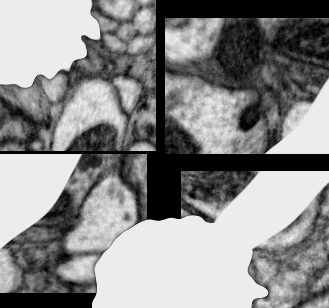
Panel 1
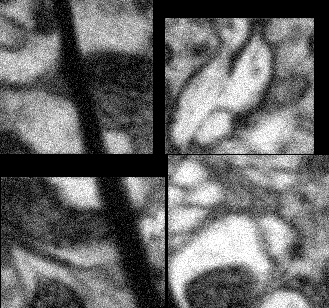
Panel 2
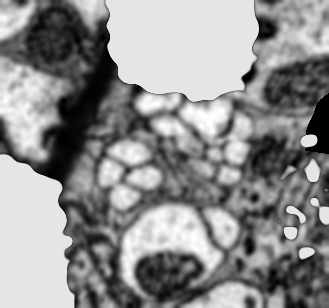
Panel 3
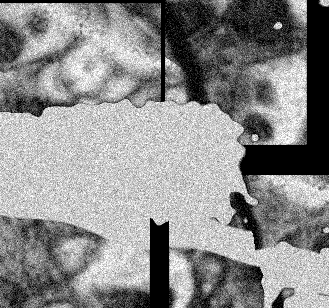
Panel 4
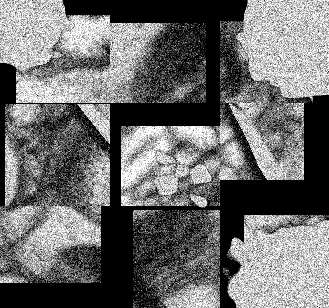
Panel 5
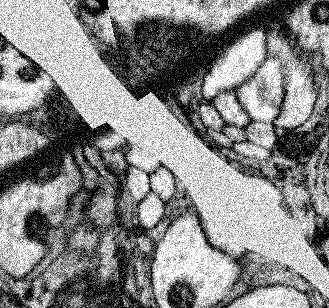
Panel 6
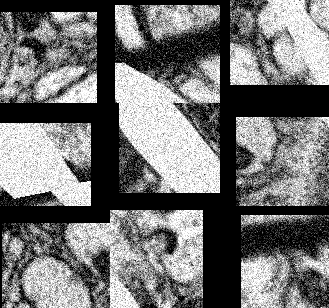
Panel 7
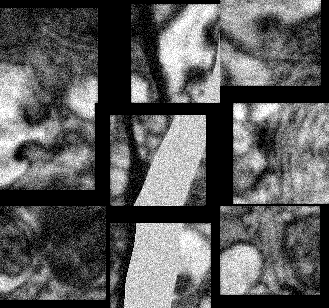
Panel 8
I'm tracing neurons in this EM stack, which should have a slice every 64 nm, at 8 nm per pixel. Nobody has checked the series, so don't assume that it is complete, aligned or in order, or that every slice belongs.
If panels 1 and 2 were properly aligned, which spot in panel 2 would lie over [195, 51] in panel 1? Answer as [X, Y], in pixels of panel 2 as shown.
[43, 68]

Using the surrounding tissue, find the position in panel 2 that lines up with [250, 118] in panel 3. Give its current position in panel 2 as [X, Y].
[304, 132]

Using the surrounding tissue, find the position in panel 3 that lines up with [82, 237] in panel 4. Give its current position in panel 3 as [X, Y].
[208, 209]

